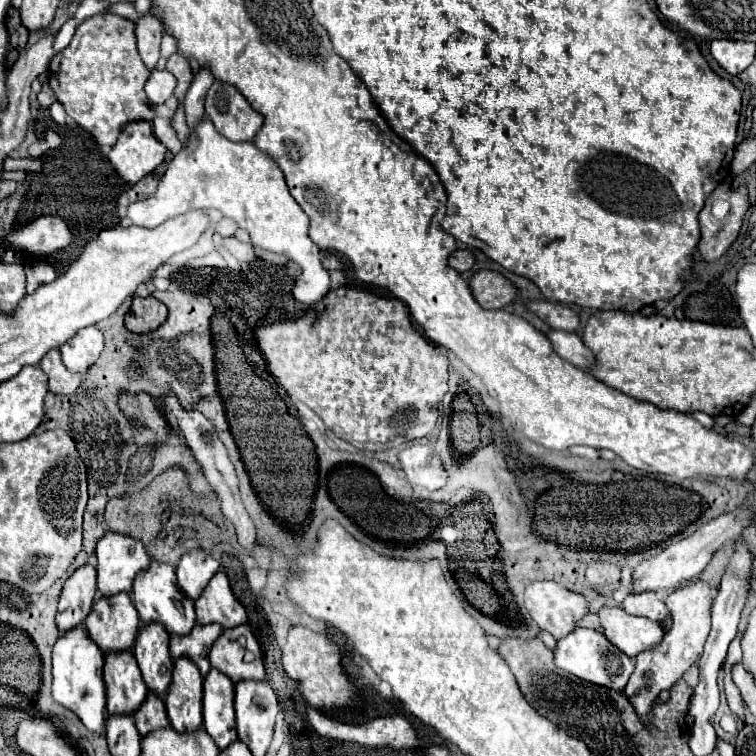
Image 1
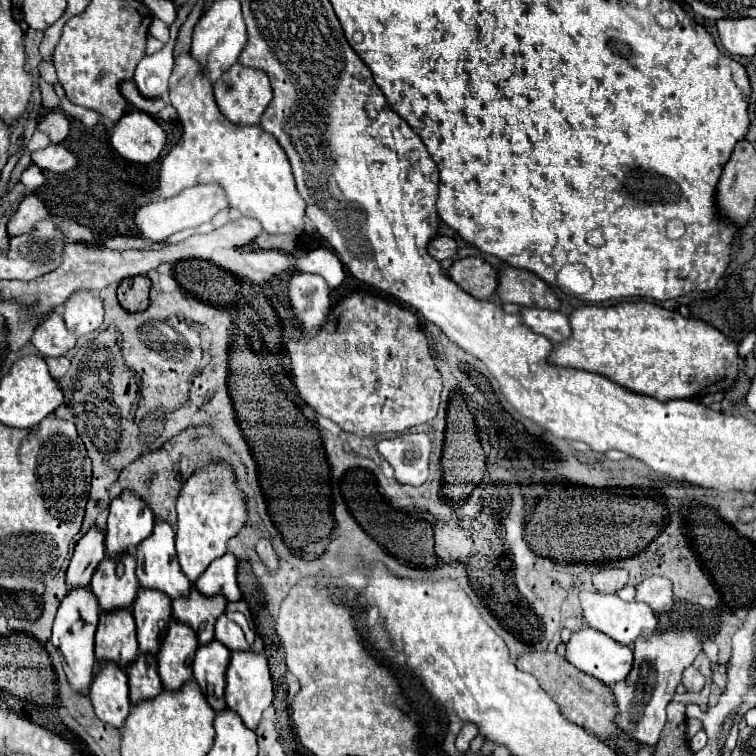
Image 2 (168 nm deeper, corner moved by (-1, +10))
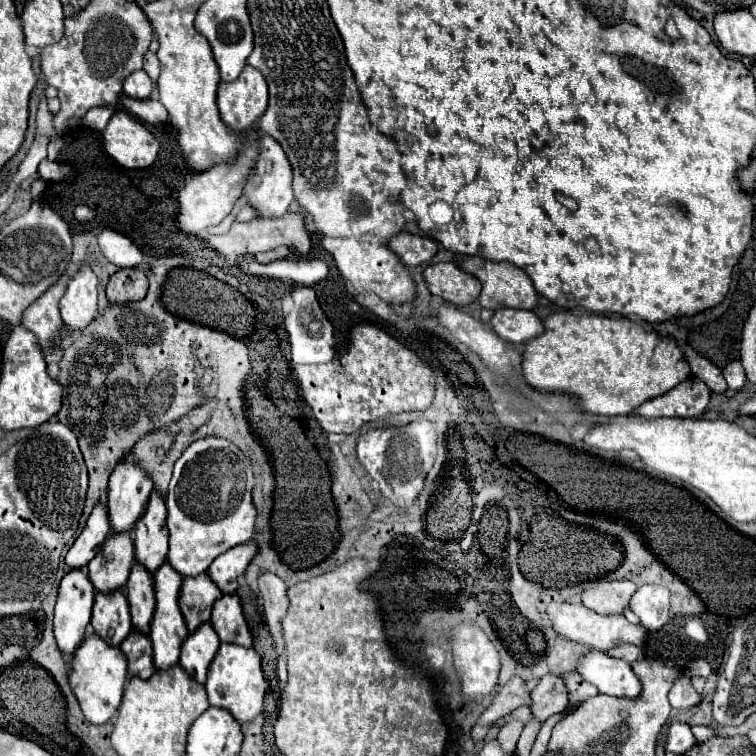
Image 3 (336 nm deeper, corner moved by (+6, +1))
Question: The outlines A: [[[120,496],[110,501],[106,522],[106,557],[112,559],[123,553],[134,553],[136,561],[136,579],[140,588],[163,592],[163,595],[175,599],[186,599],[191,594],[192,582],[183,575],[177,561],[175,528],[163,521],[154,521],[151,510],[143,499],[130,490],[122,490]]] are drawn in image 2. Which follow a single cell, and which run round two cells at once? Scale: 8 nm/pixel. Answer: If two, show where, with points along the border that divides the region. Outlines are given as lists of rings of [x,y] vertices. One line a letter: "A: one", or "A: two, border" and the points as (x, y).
A: two, border (156, 521), (150, 534), (134, 552)

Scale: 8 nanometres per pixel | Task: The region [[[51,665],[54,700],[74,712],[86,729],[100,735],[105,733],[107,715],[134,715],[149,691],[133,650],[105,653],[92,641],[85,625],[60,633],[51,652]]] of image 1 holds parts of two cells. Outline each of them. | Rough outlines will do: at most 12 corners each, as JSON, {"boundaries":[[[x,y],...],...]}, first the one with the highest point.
{"boundaries":[[[85,625],[51,652],[54,700],[105,733],[105,652]],[[133,650],[107,651],[107,715],[137,713],[149,688]]]}

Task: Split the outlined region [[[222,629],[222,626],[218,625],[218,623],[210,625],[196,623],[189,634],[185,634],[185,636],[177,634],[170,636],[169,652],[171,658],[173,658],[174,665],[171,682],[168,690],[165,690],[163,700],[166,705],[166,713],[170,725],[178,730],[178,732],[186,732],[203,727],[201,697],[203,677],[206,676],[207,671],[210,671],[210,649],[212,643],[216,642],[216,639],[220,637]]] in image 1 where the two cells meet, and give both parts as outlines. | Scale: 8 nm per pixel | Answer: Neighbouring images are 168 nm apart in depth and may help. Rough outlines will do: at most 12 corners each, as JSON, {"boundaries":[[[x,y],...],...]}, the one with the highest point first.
{"boundaries":[[[196,623],[185,636],[171,635],[171,658],[189,657],[201,676],[220,637],[218,623]],[[173,659],[163,695],[178,732],[203,727],[203,676]]]}

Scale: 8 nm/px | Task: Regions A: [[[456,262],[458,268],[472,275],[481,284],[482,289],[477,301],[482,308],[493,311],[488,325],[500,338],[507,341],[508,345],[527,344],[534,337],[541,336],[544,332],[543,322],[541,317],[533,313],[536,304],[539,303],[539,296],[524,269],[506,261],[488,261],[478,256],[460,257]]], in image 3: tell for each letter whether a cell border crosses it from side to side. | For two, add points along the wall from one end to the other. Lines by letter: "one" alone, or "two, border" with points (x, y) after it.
A: two, border (532, 310), (506, 306), (496, 308), (493, 311)

